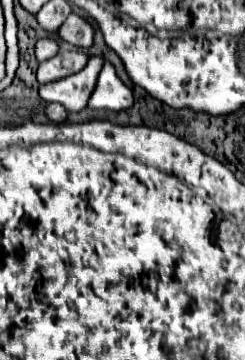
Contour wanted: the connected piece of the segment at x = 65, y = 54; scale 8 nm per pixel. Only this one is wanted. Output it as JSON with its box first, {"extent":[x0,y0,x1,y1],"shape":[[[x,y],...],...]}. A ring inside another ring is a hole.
{"extent":[38,49,88,83],"shape":[[[80,49],[60,51],[56,57],[42,61],[38,67],[38,83],[52,83],[64,79],[72,73],[78,73],[88,61],[88,55]]]}

